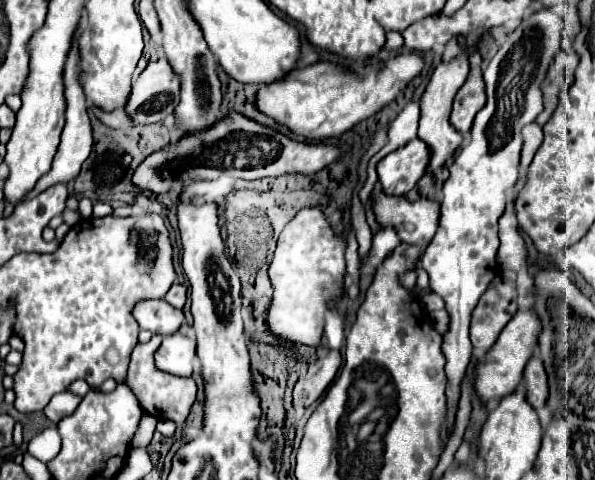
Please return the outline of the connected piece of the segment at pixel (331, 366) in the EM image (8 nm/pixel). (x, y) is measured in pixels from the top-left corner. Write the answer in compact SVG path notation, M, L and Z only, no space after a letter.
M328 350L324 356L320 356L310 368L304 380L298 380L294 386L294 406L310 406L316 402L322 392L330 386L334 380L338 368L342 364L340 350Z

